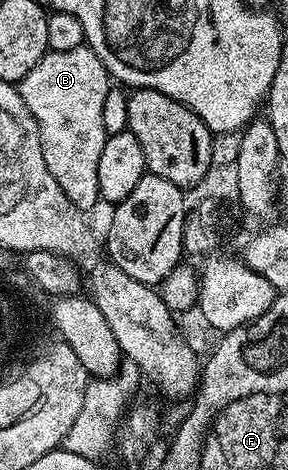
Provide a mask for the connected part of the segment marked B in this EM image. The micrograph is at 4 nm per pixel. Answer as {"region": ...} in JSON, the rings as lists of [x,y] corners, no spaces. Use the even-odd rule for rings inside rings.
{"region":[[[83,44],[80,48],[72,48],[72,52],[50,50],[18,87],[42,129],[42,151],[48,172],[52,172],[64,196],[68,196],[78,210],[90,212],[100,202],[96,167],[100,164],[100,151],[108,137],[103,108],[105,97],[112,89],[110,73],[96,52]]]}

